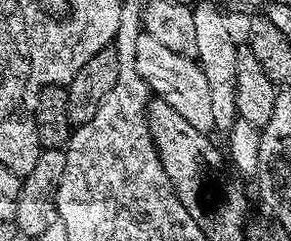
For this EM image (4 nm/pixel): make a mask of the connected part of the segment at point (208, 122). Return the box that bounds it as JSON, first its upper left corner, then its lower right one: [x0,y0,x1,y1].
[134,32,217,132]

